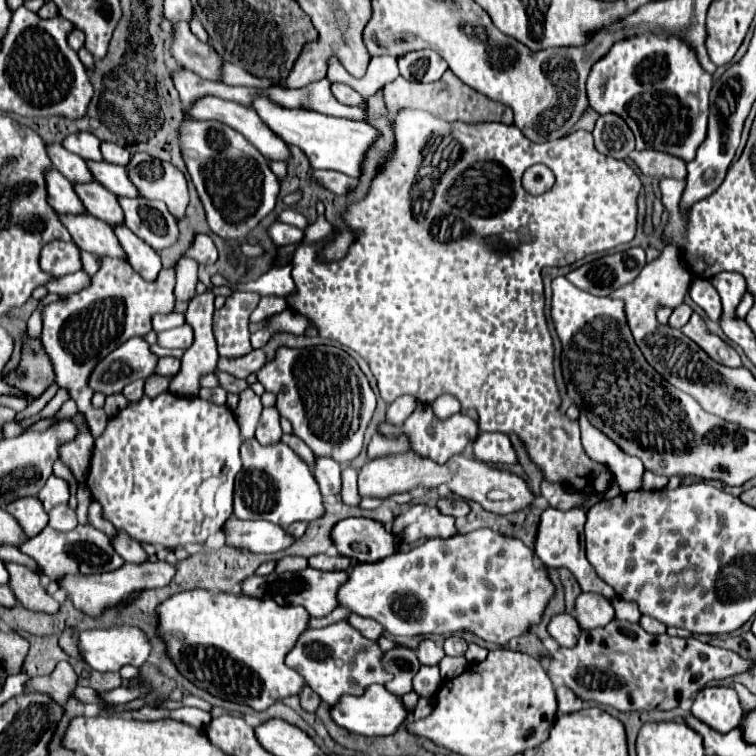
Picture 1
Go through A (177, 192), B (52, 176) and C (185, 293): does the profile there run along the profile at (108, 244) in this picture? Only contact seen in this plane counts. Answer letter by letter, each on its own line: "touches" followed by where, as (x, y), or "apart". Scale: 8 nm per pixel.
A: apart
B: touches (72, 214)
C: apart

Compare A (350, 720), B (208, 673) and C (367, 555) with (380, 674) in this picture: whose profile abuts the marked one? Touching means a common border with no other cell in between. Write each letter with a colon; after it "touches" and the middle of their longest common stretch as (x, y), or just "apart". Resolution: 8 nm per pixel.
A: touches (357, 695)
B: touches (290, 666)
C: apart

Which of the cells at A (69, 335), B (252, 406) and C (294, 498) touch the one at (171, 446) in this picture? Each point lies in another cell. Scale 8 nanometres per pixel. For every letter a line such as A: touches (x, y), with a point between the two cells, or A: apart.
A: touches (104, 430)
B: touches (238, 425)
C: touches (236, 476)

